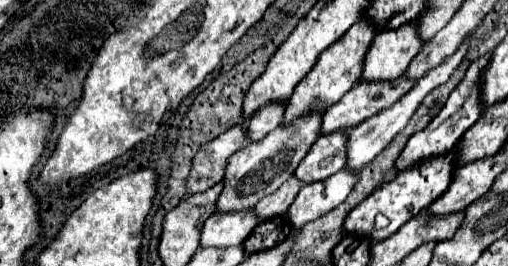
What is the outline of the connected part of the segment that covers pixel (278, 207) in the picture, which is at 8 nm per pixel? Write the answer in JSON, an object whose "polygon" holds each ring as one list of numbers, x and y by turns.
{"polygon":[[290,177,276,193,260,199,258,205,254,207,254,211,258,213,258,221,264,221,266,217,284,215,286,209,292,205,294,197,298,195,298,189,302,189,302,183,298,183,294,177]]}

